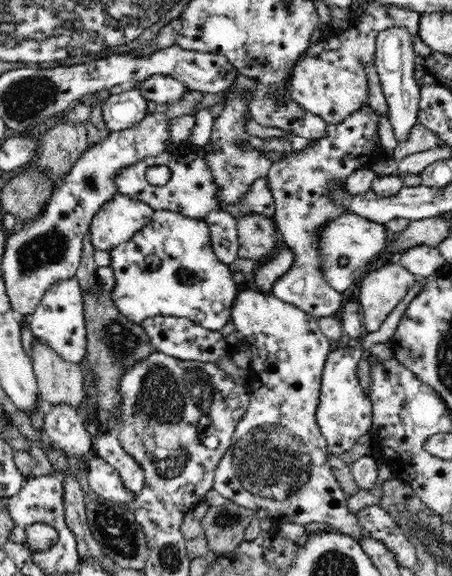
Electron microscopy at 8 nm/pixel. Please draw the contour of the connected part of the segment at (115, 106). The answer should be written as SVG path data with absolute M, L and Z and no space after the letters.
M136 83L127 86L120 94L110 95L100 106L103 133L122 131L143 121L147 116L146 97Z

